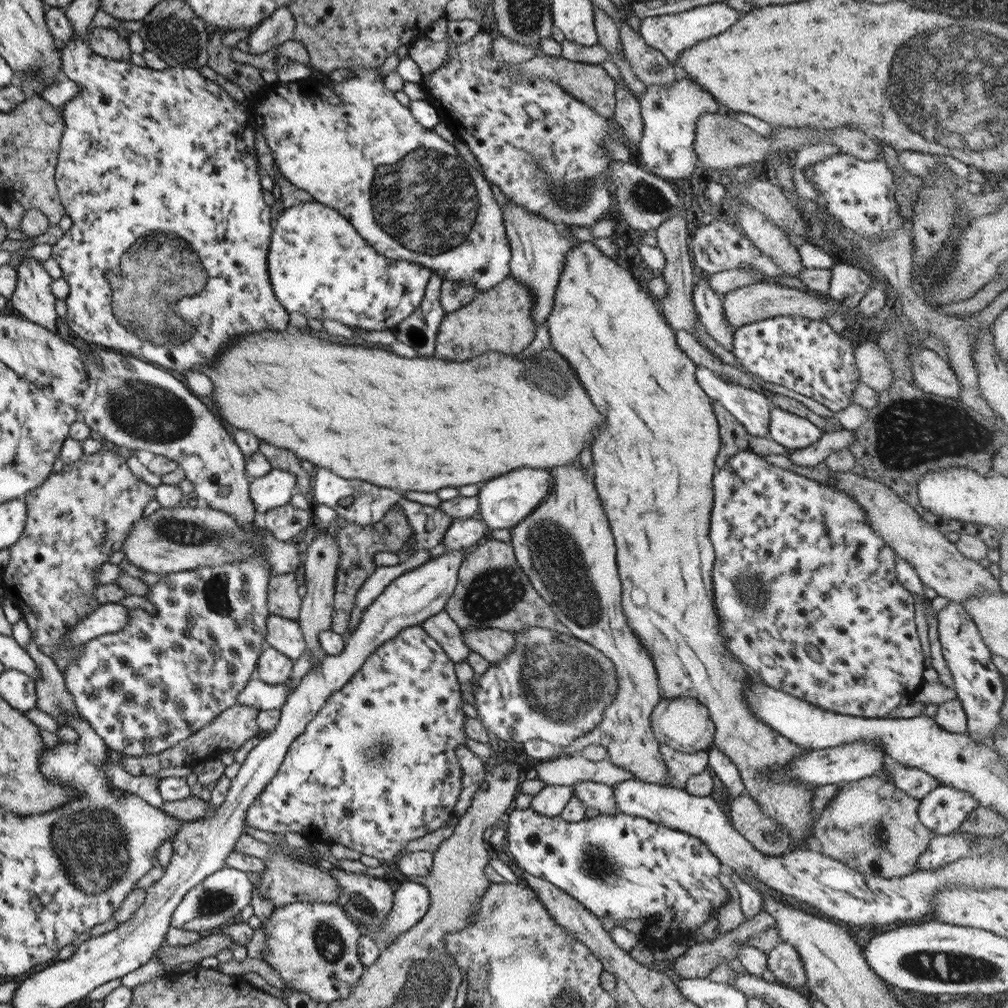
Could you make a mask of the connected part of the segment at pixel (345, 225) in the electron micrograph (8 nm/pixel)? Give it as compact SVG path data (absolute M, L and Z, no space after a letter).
M316 200L285 208L276 222L276 228L273 229L266 260L272 288L281 306L289 314L291 312L304 314L317 327L322 322L320 320L322 317L364 330L394 331L402 320L418 308L433 273L420 264L392 260L378 254L358 234L350 220L336 209Z

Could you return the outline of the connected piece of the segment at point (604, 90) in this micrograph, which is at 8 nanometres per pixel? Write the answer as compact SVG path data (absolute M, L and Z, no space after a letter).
M537 56L530 61L516 63L509 66L513 72L513 76L521 79L535 79L542 77L543 79L552 79L556 84L559 84L568 94L584 101L592 112L600 114L602 118L612 118L615 111L615 82L602 65L574 62L563 57L554 56Z

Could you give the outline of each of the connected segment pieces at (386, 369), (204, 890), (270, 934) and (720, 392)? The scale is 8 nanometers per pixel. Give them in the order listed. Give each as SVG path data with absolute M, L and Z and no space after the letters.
M290 327L285 331L270 332L270 330L264 330L264 332L246 334L246 338L240 338L240 340L234 340L232 344L228 344L220 352L220 356L216 356L214 364L210 368L202 366L200 372L206 374L214 382L214 392L212 392L214 406L216 406L218 414L232 427L245 430L257 439L276 448L291 450L298 459L307 460L316 468L328 469L332 473L336 472L336 475L344 479L362 480L381 488L400 492L437 493L446 487L460 489L468 484L479 485L484 480L502 476L502 474L516 470L520 466L550 470L550 468L560 466L560 464L572 464L572 460L578 458L582 446L586 442L592 444L594 430L600 424L600 420L604 420L600 416L600 412L596 412L596 407L590 402L585 388L576 378L569 362L559 352L556 352L552 345L523 361L517 359L516 354L508 355L492 351L466 361L444 362L444 360L436 360L436 358L400 358L400 356L386 352L386 350L336 344L332 340L316 338L312 334L322 333L319 330L310 331Z
M224 866L183 896L172 913L171 927L198 933L234 923L241 910L251 904L253 886L254 882L247 872Z
M294 902L276 907L275 913L263 927L267 932L266 944L268 944L268 953L262 957L264 961L276 971L286 985L290 984L292 988L309 994L316 1003L344 1000L364 975L365 967L358 960L357 950L364 931L338 904Z
M696 365L695 377L704 392L717 400L750 434L756 437L768 434L771 407L766 396L744 385L728 383L704 366Z

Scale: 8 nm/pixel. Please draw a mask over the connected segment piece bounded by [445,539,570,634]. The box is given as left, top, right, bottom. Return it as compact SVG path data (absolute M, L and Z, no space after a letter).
M495 539L482 544L482 546L475 546L462 561L457 571L455 589L452 597L448 598L445 612L462 630L468 627L471 629L493 628L517 634L524 632L528 627L542 627L570 634L568 627L565 627L556 618L556 614L545 604L529 581L528 576L519 567L512 544L498 542Z

